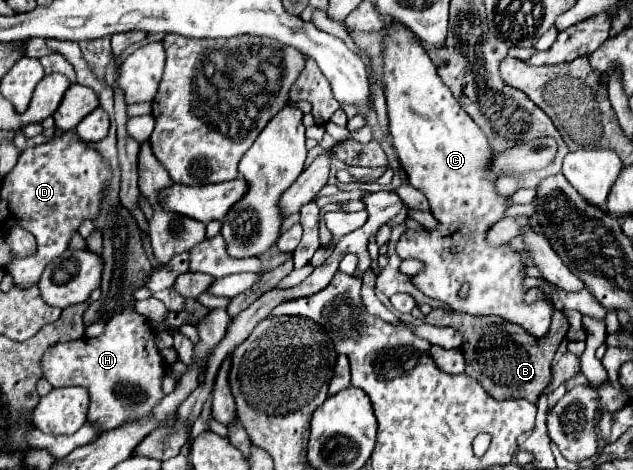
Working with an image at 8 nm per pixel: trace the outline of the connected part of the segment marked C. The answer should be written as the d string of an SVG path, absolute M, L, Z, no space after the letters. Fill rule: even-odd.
M396 21L386 25L386 35L382 39L382 65L384 65L382 75L384 75L384 93L388 105L392 145L398 153L400 165L408 173L410 185L426 195L430 209L440 223L434 231L408 229L398 241L398 255L402 259L420 259L426 265L426 269L414 277L416 287L424 291L428 297L444 301L454 311L470 315L498 315L502 319L522 325L534 337L542 337L548 331L552 307L546 301L524 305L522 295L526 293L526 289L522 289L522 267L524 267L522 257L508 245L500 245L494 249L486 243L486 231L498 219L504 217L504 209L508 207L506 197L494 191L496 175L486 171L488 161L494 153L488 147L486 135L474 125L474 121L464 113L456 97L452 97L452 91L440 81L436 65L428 57L416 33L412 33L406 25ZM462 283L470 285L466 297L460 297Z

